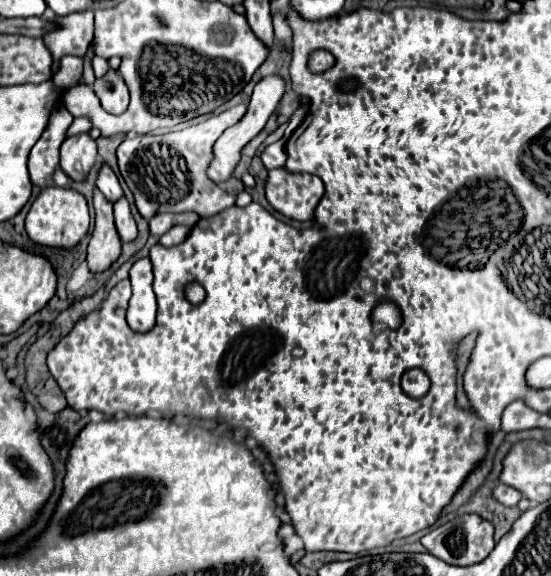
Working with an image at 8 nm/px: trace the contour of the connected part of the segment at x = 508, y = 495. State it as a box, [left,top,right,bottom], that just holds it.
[493,484,521,506]

